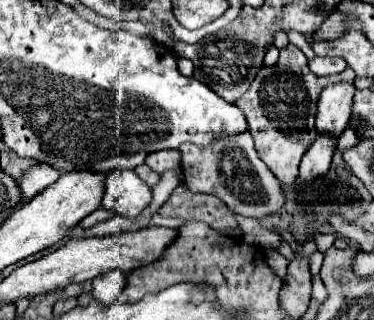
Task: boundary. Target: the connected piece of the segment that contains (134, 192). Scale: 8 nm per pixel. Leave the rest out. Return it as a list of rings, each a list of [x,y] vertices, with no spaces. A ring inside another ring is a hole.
[[[113,171],[107,175],[103,207],[111,213],[123,217],[137,217],[145,207],[149,207],[153,195],[145,181],[141,181],[135,171]]]

